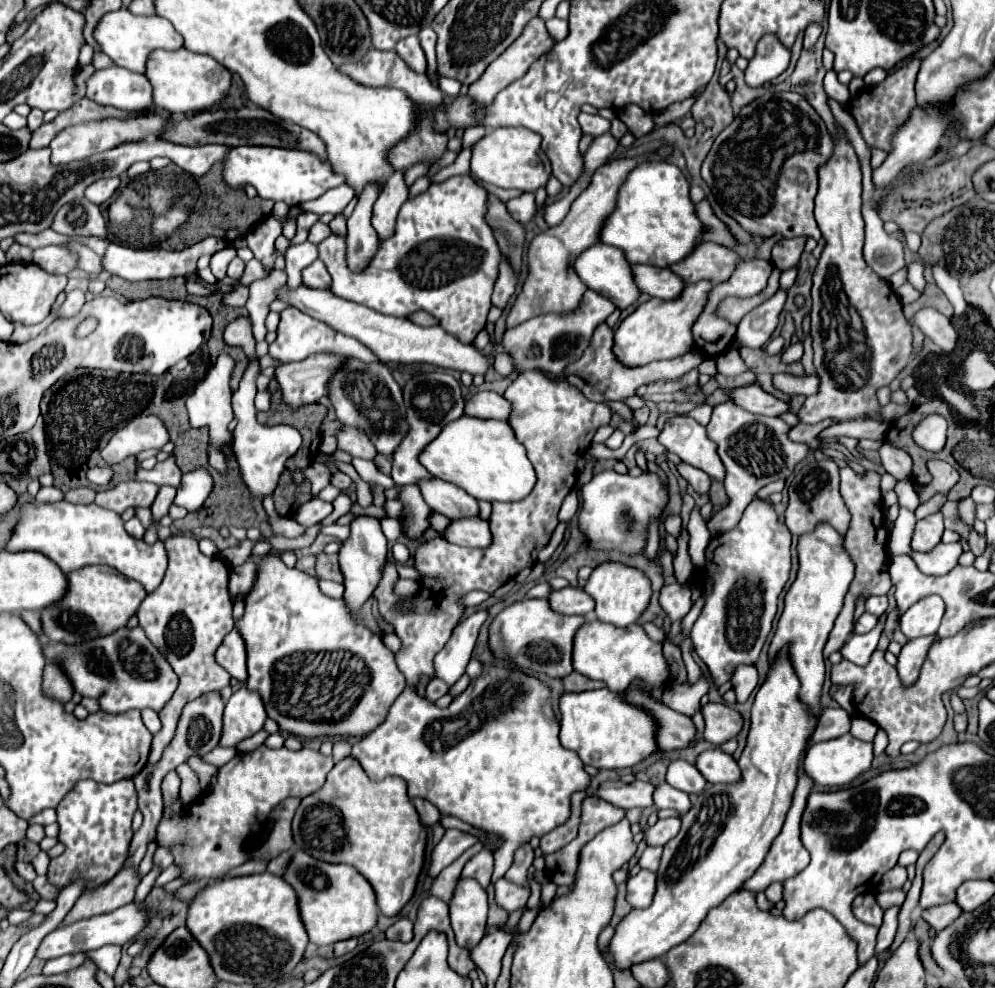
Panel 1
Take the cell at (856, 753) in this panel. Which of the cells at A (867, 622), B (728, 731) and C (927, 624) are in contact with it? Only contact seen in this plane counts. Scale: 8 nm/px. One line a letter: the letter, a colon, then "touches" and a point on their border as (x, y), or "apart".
A: apart
B: apart
C: apart

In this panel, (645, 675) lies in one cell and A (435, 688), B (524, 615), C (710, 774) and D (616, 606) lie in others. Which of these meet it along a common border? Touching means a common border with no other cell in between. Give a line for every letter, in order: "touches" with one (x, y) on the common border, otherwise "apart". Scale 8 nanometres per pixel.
A: apart
B: touches (572, 643)
C: apart
D: touches (612, 624)

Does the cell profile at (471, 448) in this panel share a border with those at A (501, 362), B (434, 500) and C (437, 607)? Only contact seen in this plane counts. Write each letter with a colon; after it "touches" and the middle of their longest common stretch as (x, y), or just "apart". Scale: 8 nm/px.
A: apart
B: touches (456, 485)
C: touches (527, 458)

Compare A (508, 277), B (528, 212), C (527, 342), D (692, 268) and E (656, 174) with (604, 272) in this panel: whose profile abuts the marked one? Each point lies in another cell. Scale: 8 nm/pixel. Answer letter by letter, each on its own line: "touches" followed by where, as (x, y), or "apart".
A: apart
B: apart
C: touches (603, 296)
D: apart
E: touches (616, 249)

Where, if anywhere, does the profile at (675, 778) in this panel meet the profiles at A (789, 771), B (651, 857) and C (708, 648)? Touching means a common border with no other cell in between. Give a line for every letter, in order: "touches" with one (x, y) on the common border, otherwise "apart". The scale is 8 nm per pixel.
A: touches (702, 788)
B: apart
C: apart

